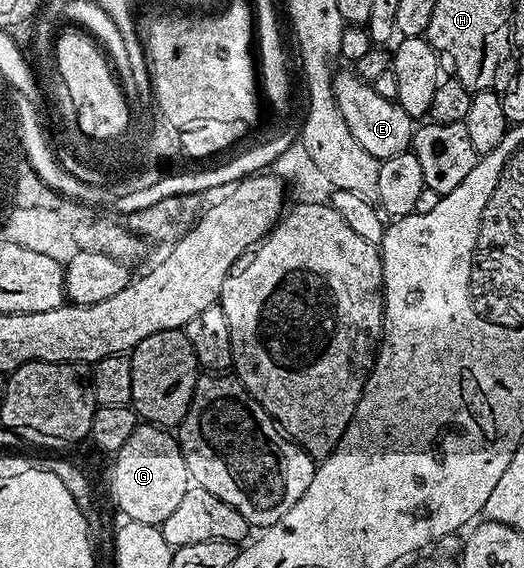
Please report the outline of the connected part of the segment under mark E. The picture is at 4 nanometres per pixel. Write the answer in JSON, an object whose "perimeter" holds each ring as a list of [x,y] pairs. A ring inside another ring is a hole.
{"perimeter":[[[337,72],[332,79],[332,97],[338,103],[338,111],[342,111],[342,119],[346,119],[346,127],[350,127],[350,135],[358,143],[358,147],[370,151],[378,160],[385,161],[399,153],[409,152],[414,132],[414,118],[406,115],[395,101],[382,99],[378,91],[370,83],[365,83],[355,72]]]}

